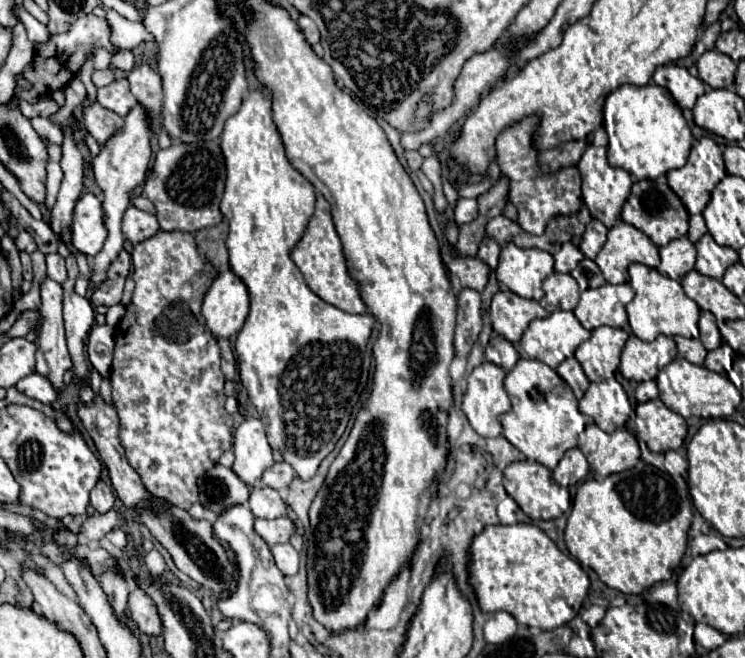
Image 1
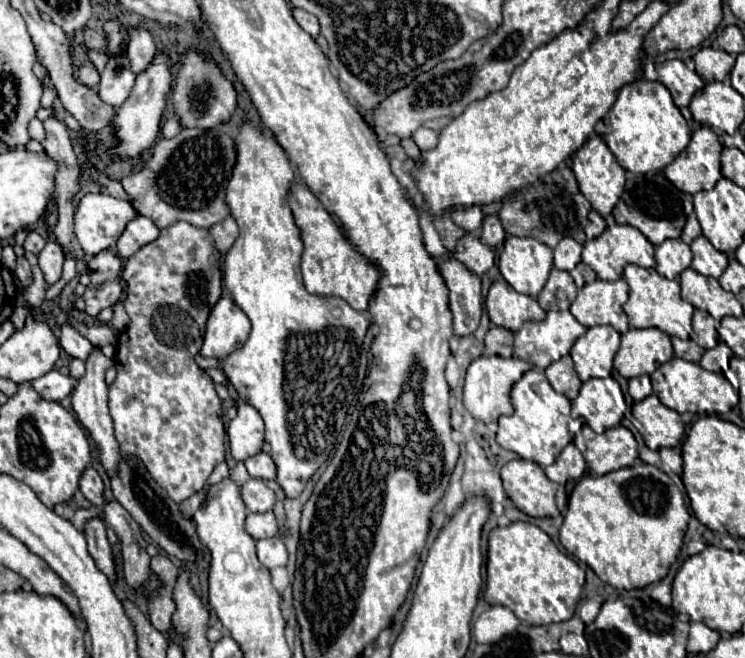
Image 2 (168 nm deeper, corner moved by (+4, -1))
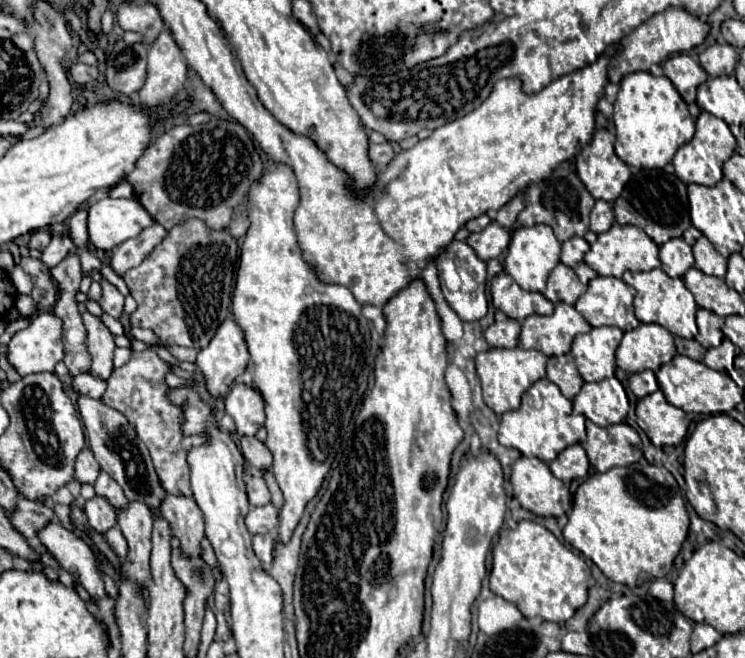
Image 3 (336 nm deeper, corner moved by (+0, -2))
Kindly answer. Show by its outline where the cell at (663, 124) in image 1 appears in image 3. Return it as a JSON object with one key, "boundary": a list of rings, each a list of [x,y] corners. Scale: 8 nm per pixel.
{"boundary":[[[649,71],[629,73],[621,79],[613,109],[613,121],[617,131],[615,153],[627,165],[645,169],[665,167],[671,163],[675,151],[681,145],[689,143],[695,135],[695,121],[673,83],[665,75],[655,77]]]}

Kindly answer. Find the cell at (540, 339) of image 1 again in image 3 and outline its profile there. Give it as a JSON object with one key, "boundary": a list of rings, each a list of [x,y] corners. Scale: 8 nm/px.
{"boundary":[[[557,303],[553,315],[529,315],[523,321],[519,343],[523,349],[537,349],[551,355],[565,355],[575,335],[589,333],[593,327],[579,315],[573,305]]]}

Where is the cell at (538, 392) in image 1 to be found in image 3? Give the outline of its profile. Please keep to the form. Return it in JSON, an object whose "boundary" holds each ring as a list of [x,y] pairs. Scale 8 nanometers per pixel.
{"boundary":[[[539,379],[525,391],[521,407],[507,411],[501,417],[499,443],[519,449],[525,457],[537,457],[549,463],[561,453],[561,449],[567,449],[573,443],[583,443],[586,439],[586,418],[571,415],[571,411],[571,401],[559,391],[559,387],[549,379]]]}

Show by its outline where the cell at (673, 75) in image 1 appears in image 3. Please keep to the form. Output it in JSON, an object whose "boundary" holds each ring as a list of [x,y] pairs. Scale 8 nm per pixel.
{"boundary":[[[685,53],[669,57],[665,63],[661,63],[661,67],[665,71],[665,77],[669,77],[675,89],[679,91],[679,95],[687,103],[693,103],[697,85],[707,81],[705,69],[691,55],[685,55]]]}

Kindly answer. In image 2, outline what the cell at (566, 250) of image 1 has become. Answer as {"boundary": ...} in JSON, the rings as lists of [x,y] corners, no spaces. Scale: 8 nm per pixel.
{"boundary":[[[565,238],[561,240],[561,244],[557,244],[555,252],[555,268],[557,270],[573,270],[579,262],[581,262],[581,250],[583,246],[579,242],[575,242],[573,238]]]}

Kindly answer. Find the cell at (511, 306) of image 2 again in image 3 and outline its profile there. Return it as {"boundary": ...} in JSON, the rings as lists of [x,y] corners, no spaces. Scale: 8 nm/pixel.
{"boundary":[[[499,273],[491,281],[491,297],[493,305],[501,309],[507,317],[523,321],[525,317],[539,313],[549,315],[553,313],[553,303],[545,299],[537,291],[523,291],[507,273]]]}

